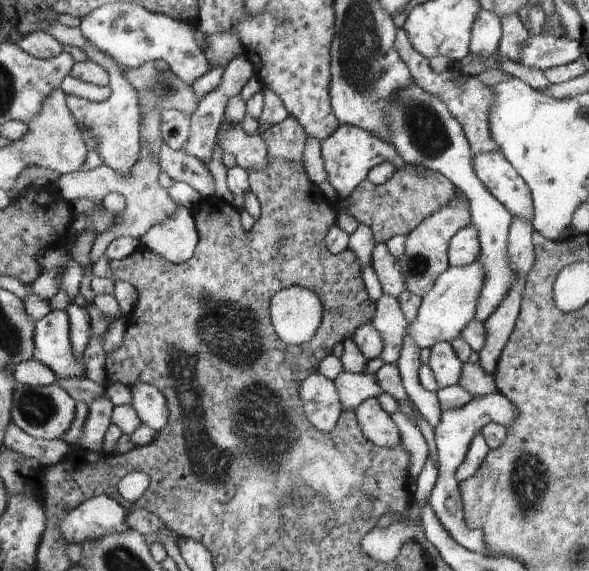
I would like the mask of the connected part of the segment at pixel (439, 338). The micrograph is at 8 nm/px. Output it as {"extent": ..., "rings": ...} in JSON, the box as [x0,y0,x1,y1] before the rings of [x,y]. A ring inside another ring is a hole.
{"extent":[406,260,485,349],"rings":[[[477,260],[467,266],[450,266],[435,281],[433,289],[422,298],[421,307],[413,323],[407,324],[406,333],[423,349],[437,342],[450,342],[459,337],[467,323],[475,320],[477,299],[485,283],[483,265]]]}

